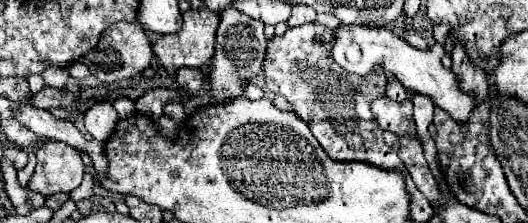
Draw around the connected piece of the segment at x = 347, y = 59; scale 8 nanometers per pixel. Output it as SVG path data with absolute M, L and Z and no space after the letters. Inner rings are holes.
M340 24L338 28L332 30L334 42L332 42L332 58L336 64L340 64L344 70L358 74L358 76L366 76L370 74L376 66L384 68L390 76L394 76L398 82L402 82L408 90L412 92L420 92L426 94L434 100L434 104L438 104L440 108L444 108L454 120L466 122L470 116L470 110L474 108L474 96L460 92L458 84L456 84L456 76L452 74L452 70L446 70L442 66L442 56L446 54L442 44L434 44L430 50L422 52L414 46L410 46L404 38L396 36L392 30L388 28L372 28L372 26L348 26L348 24Z

